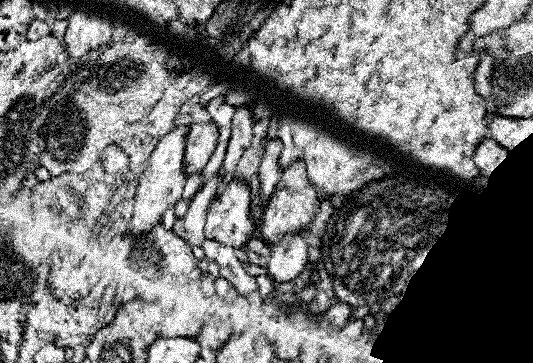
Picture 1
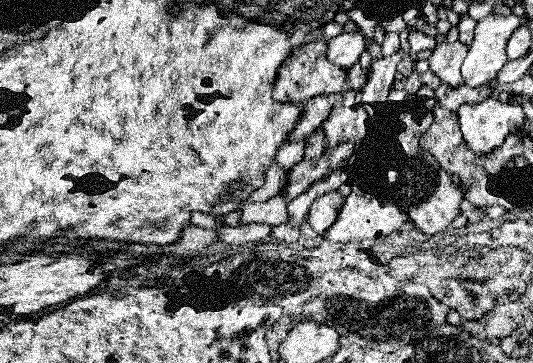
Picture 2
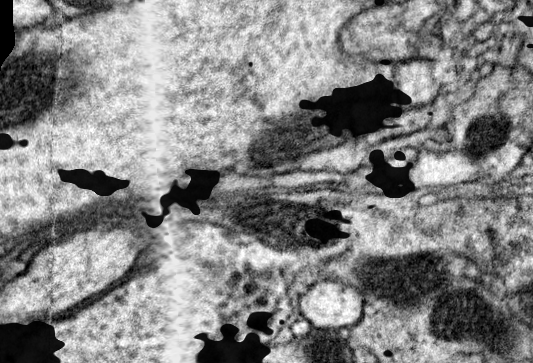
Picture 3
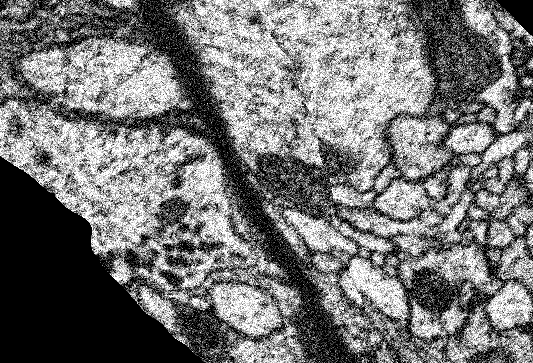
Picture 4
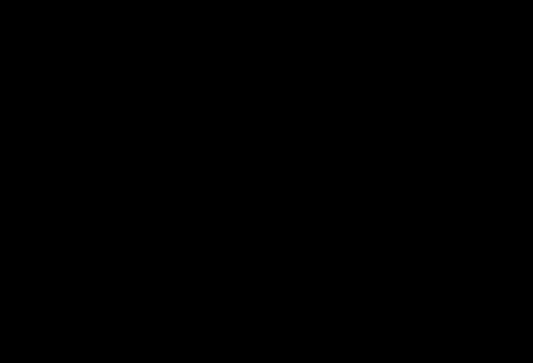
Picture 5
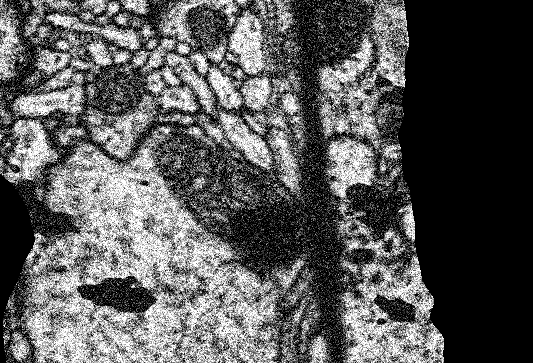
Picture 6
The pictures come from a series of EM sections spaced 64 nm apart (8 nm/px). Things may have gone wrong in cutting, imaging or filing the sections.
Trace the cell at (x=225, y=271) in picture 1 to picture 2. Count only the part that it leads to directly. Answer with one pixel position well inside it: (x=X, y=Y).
(x=382, y=72)

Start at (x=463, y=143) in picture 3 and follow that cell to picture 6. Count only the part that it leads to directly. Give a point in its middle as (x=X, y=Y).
(x=206, y=16)

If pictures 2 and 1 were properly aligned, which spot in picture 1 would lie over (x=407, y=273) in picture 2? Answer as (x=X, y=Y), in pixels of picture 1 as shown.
(x=106, y=159)

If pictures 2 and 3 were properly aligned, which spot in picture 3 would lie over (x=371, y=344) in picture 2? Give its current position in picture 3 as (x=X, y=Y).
(x=393, y=312)

